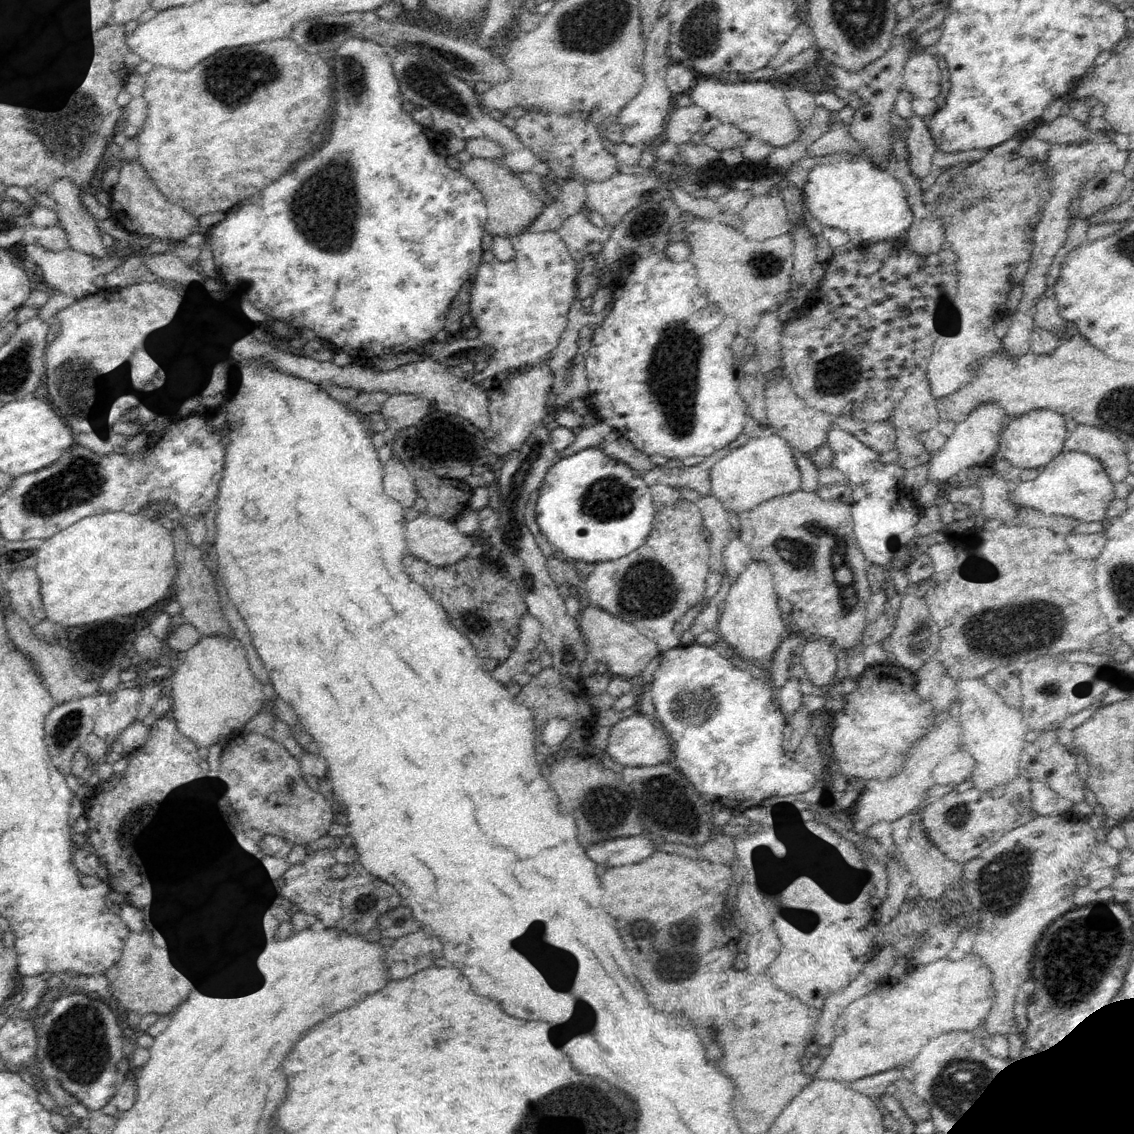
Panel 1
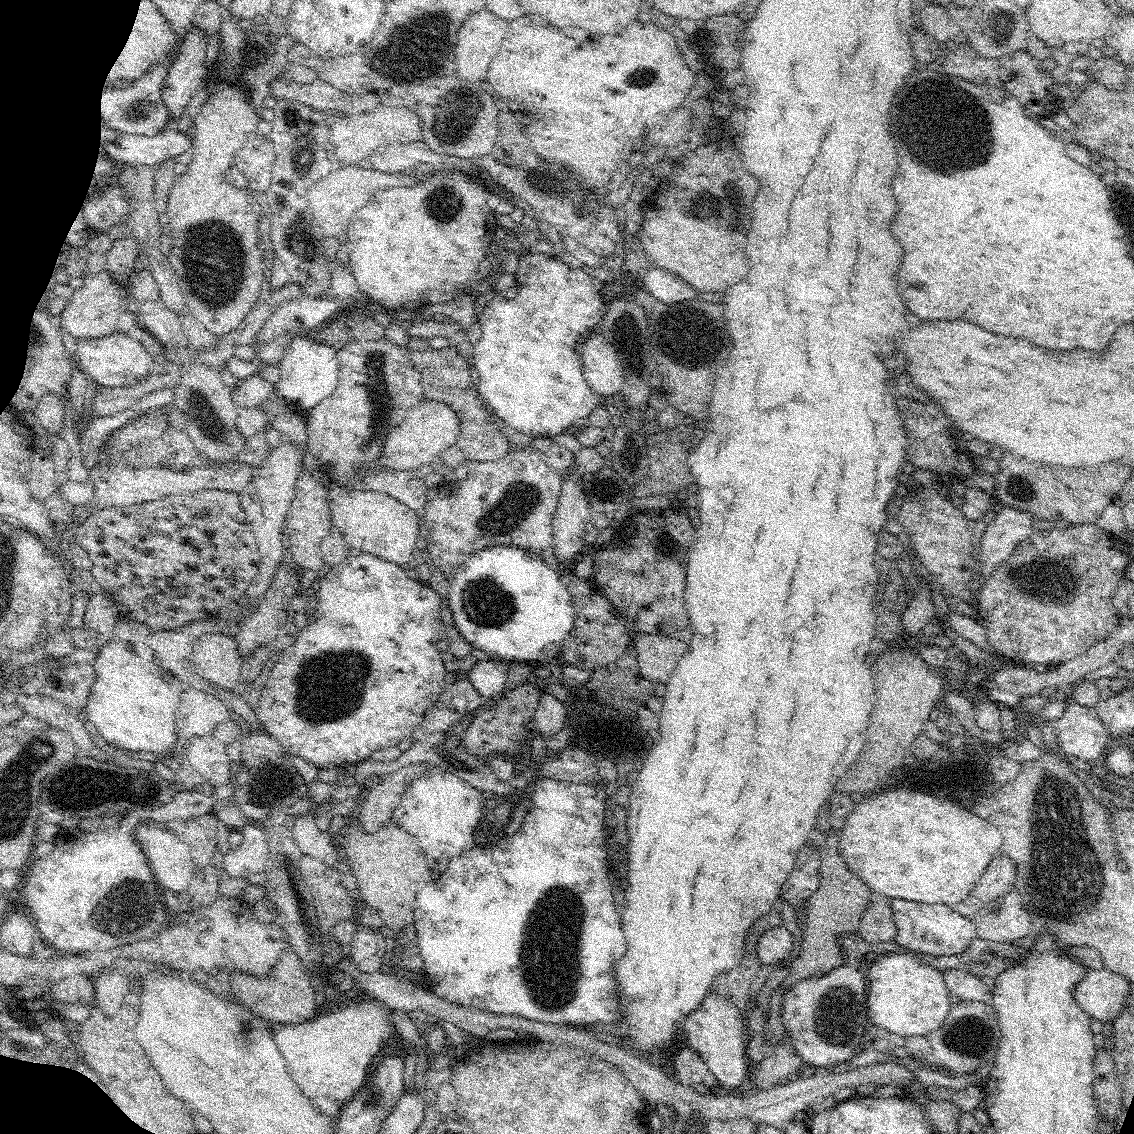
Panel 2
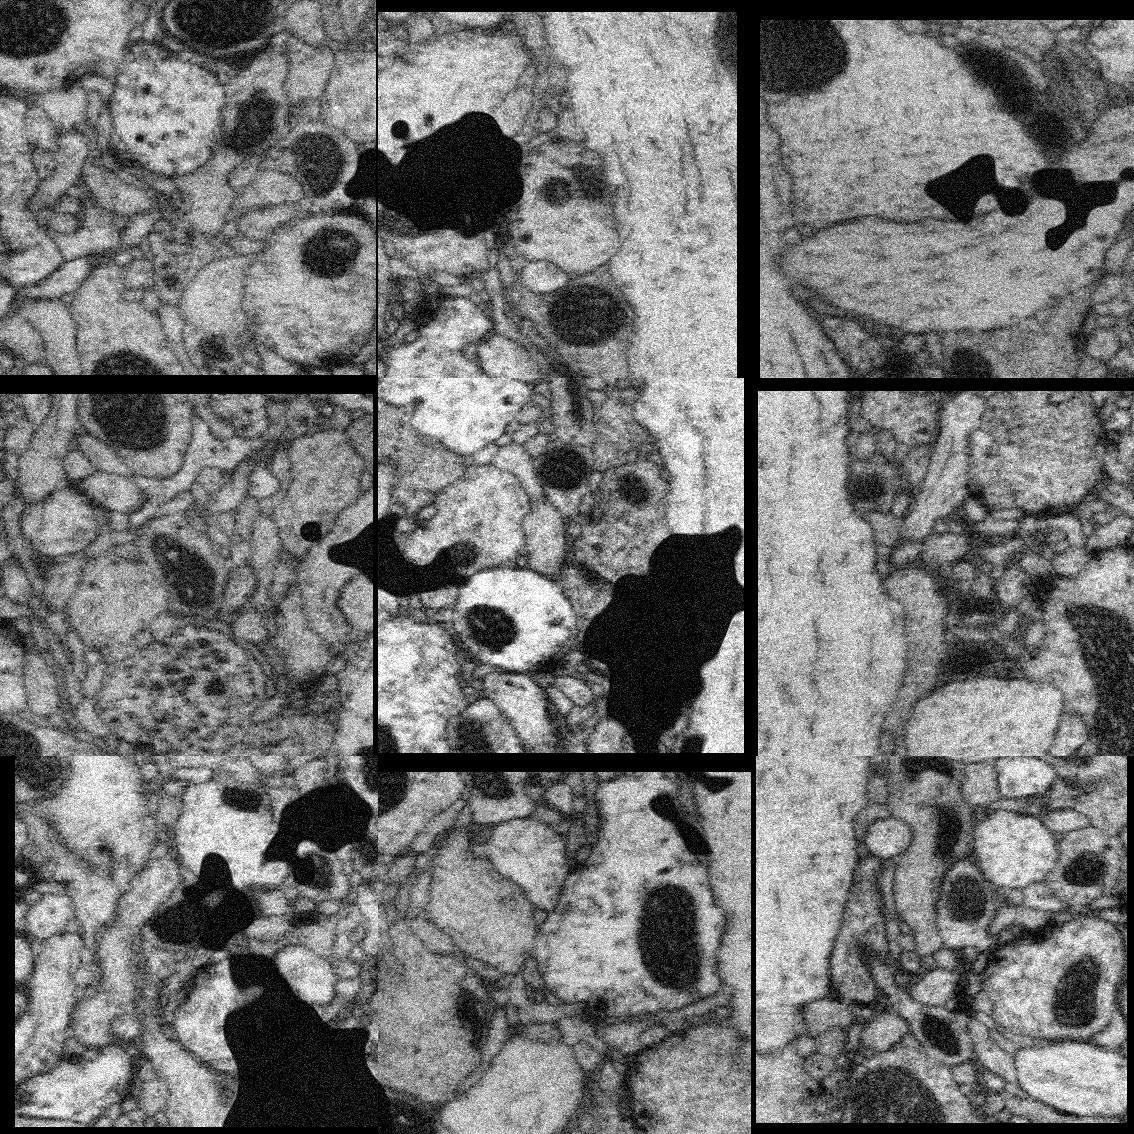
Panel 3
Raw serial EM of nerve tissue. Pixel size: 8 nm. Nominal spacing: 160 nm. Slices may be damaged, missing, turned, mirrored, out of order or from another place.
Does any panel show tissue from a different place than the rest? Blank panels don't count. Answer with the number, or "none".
none

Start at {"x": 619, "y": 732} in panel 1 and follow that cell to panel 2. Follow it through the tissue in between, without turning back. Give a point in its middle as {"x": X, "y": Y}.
{"x": 602, "y": 370}

